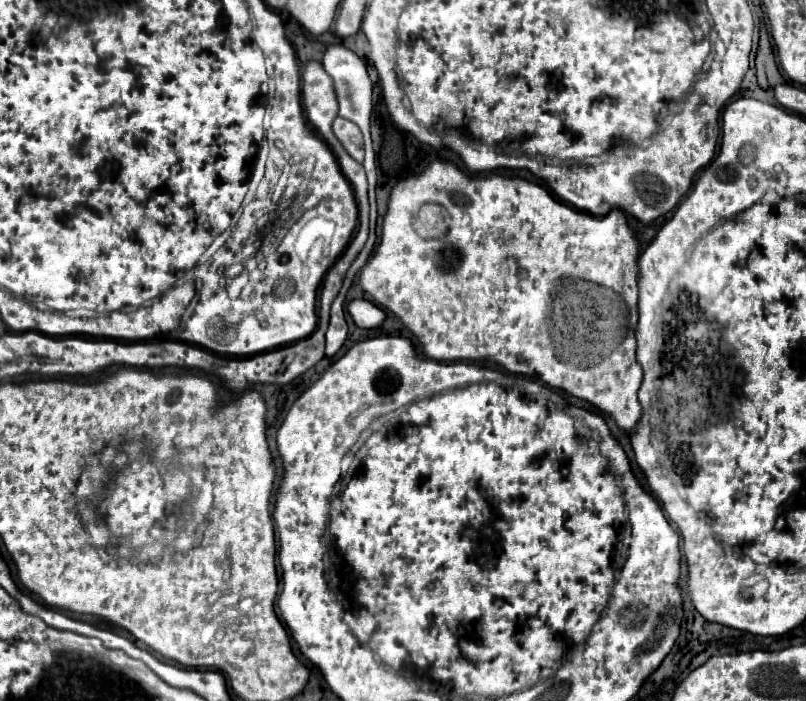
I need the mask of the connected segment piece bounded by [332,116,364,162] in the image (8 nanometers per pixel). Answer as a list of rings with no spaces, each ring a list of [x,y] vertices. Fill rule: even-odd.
[[[336,118],[332,124],[332,132],[334,136],[340,140],[340,144],[344,146],[344,150],[358,162],[364,160],[364,148],[362,148],[362,136],[360,130],[356,128],[356,124],[352,124],[346,118]]]

